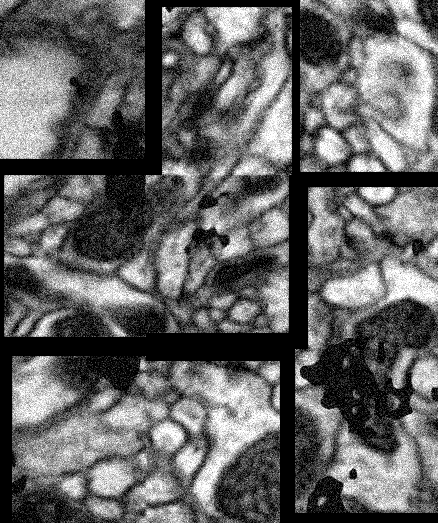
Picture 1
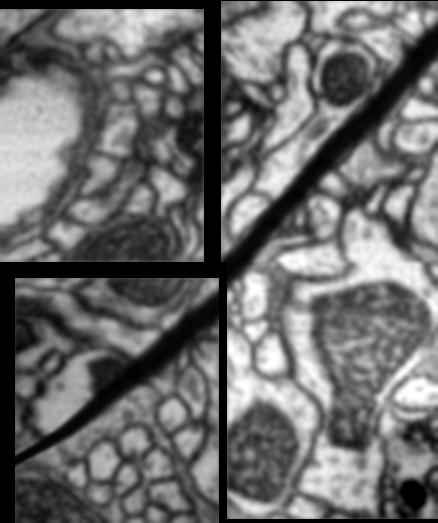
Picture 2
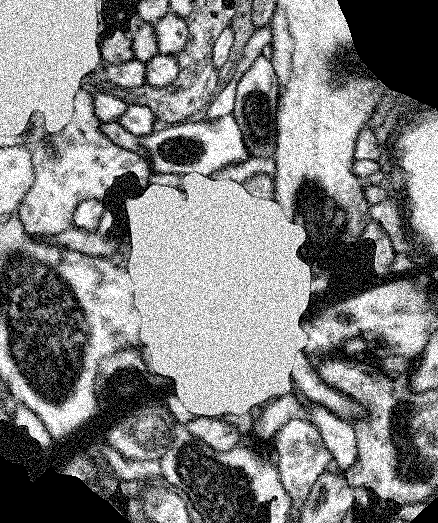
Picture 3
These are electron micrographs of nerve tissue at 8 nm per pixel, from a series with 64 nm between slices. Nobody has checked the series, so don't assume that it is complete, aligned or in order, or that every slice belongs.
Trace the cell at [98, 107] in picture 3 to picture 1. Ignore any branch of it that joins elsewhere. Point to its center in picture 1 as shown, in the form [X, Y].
[191, 456]

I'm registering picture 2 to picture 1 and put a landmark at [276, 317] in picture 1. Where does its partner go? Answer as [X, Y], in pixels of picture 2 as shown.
[250, 304]

